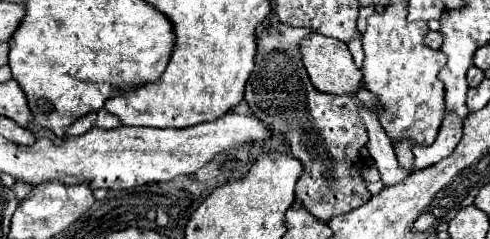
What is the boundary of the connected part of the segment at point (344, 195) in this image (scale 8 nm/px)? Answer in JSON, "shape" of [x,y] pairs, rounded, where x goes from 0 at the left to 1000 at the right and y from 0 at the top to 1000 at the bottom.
{"shape":[[[563,100],[547,109],[527,142],[527,209],[522,209],[522,268],[502,343],[502,402],[510,460],[518,485],[551,519],[555,536],[571,544],[584,586],[592,594],[592,628],[600,661],[608,661],[620,695],[616,736],[604,762],[604,837],[649,921],[669,929],[678,904],[706,895],[727,879],[731,862],[747,854],[759,812],[747,795],[747,753],[739,745],[739,661],[735,619],[747,603],[747,527],[739,527],[739,494],[731,477],[731,410],[727,402],[678,402],[649,385],[624,310],[612,226],[612,167],[633,142],[633,126],[616,126],[604,109]]]}

